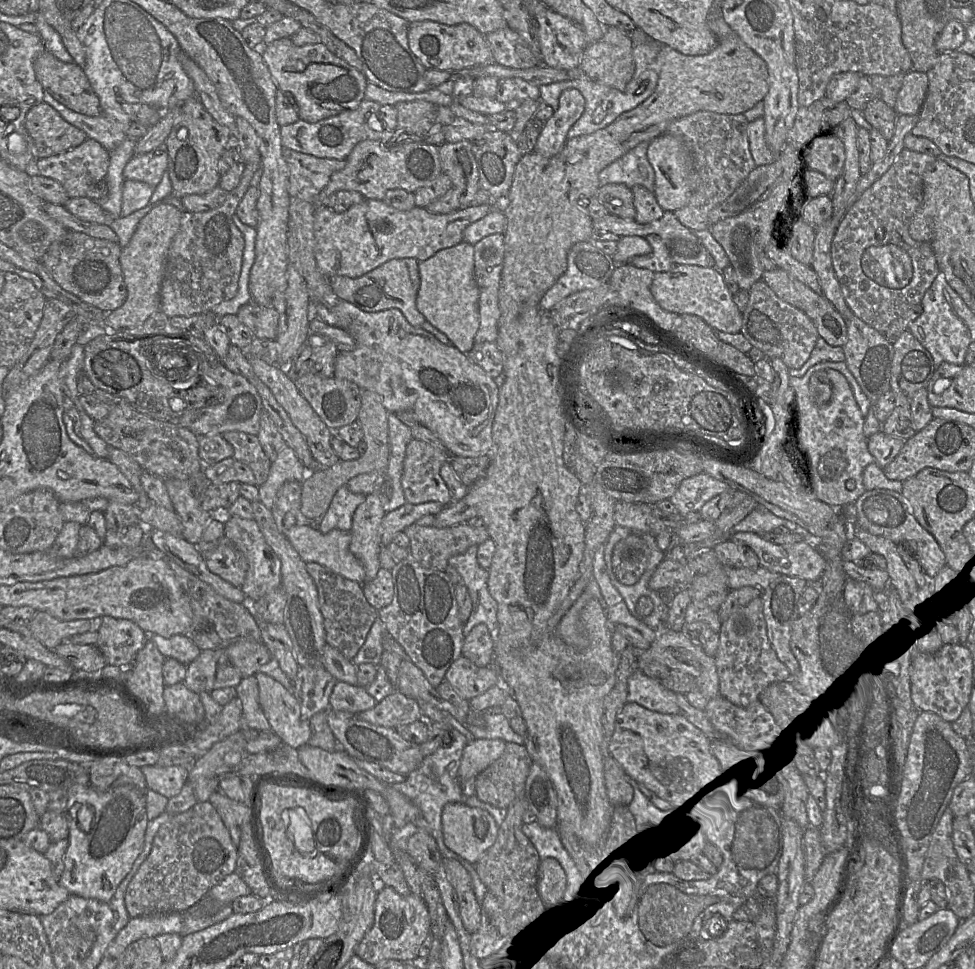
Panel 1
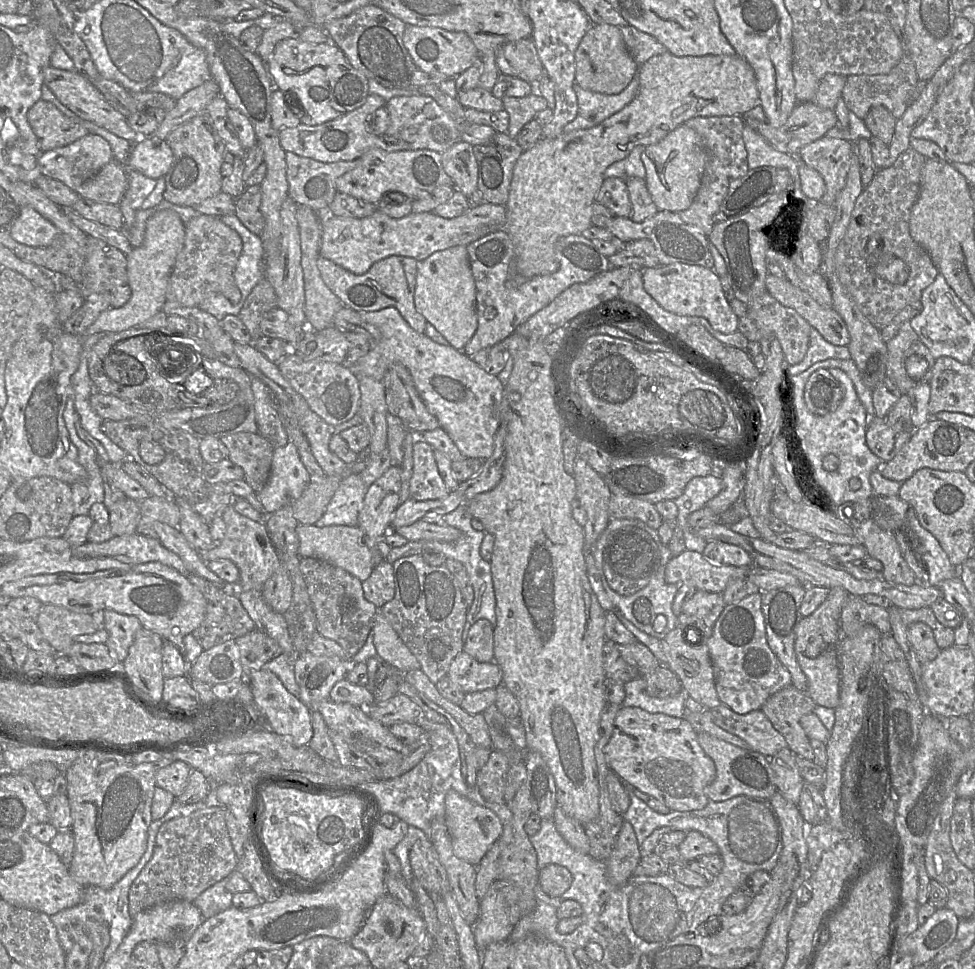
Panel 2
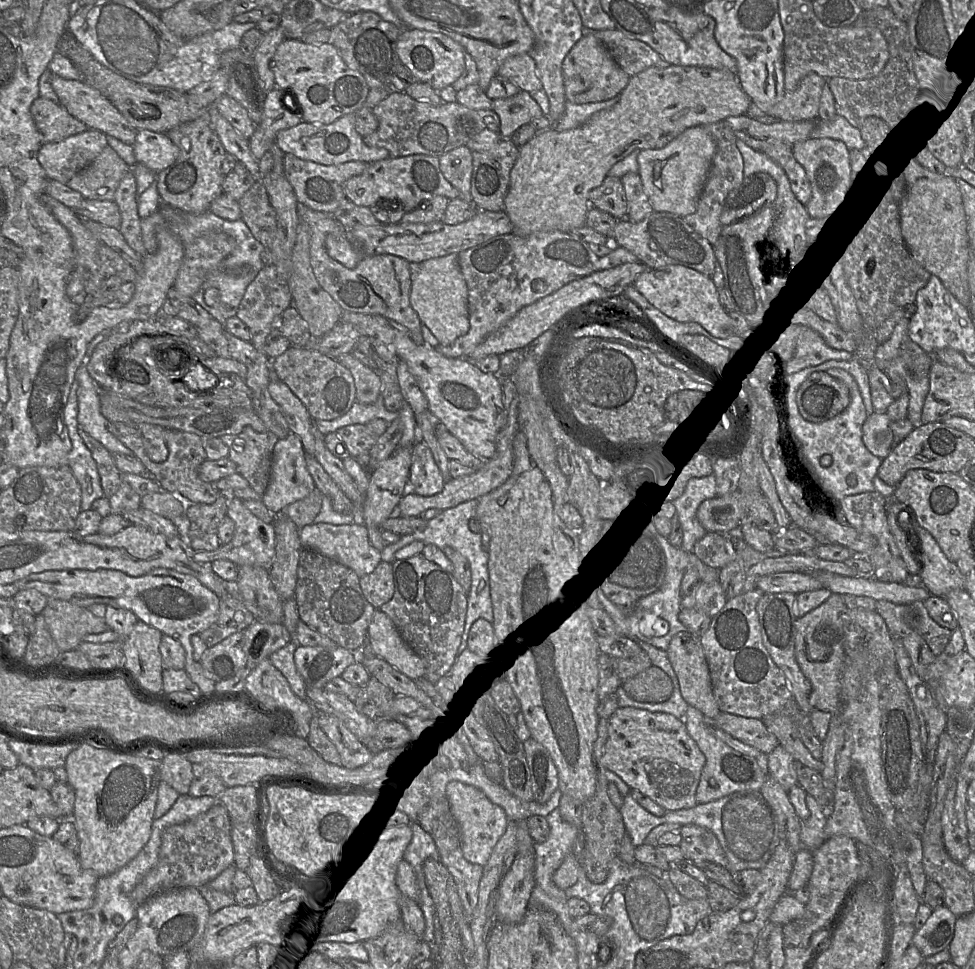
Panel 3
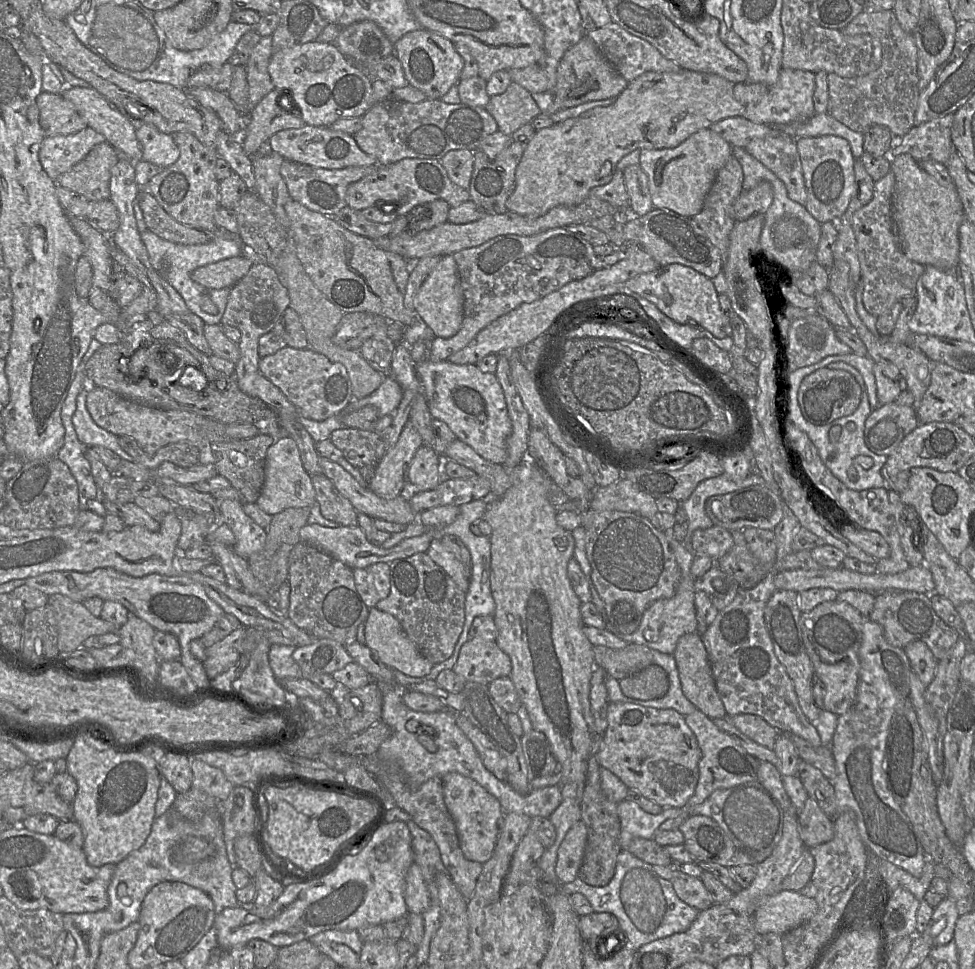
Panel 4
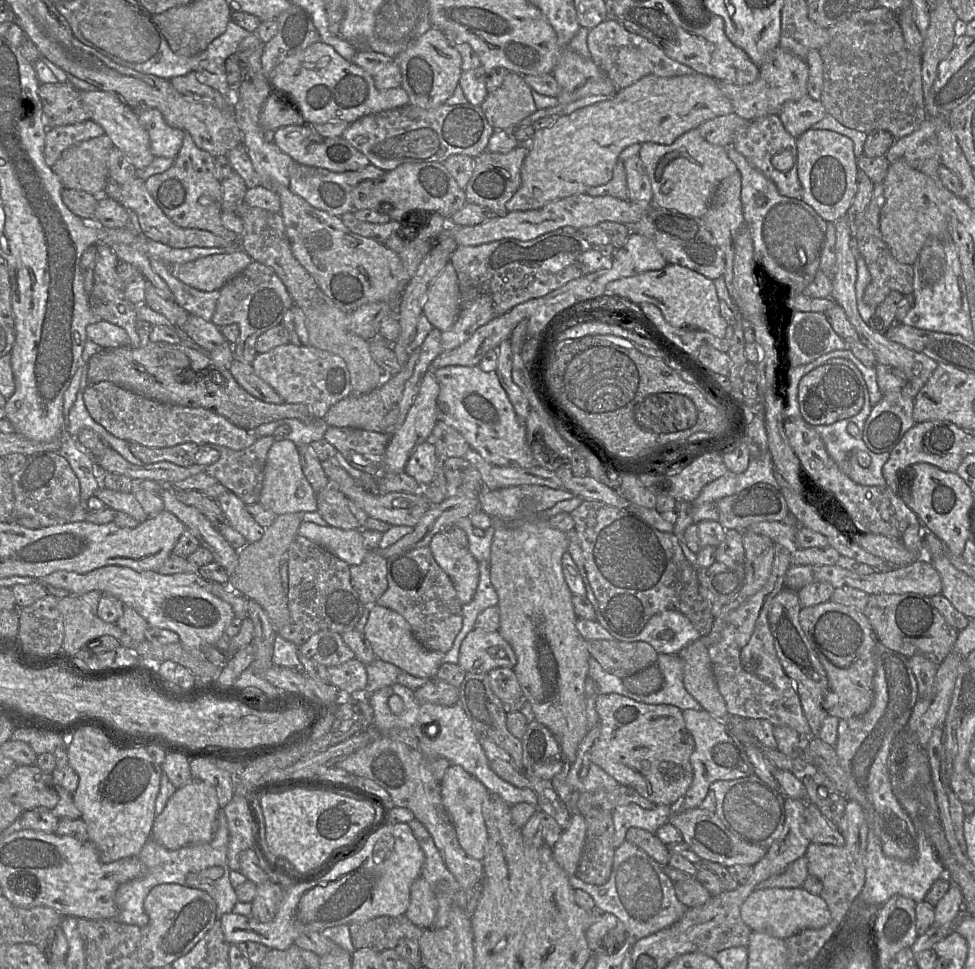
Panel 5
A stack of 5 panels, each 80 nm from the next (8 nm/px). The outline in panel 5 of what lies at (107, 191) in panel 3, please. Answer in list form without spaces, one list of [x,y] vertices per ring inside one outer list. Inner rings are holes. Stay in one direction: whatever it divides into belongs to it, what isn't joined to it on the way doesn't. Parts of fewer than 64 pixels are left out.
[[[106,134],[80,142],[65,150],[52,170],[64,188],[105,196],[109,155],[113,148]]]

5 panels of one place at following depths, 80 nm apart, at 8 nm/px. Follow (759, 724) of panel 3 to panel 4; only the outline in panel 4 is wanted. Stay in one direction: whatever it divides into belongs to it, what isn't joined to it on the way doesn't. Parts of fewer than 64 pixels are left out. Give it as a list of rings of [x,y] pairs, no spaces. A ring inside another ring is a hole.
[[[753,714],[727,715],[726,717],[740,732],[756,743],[769,749],[774,748],[780,732],[762,717]]]

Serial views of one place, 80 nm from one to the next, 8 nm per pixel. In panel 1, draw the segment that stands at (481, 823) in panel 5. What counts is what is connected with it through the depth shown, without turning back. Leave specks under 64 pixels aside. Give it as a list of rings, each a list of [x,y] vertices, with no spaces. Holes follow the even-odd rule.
[[[449,802],[441,816],[445,846],[471,865],[494,844],[499,826],[487,811]]]

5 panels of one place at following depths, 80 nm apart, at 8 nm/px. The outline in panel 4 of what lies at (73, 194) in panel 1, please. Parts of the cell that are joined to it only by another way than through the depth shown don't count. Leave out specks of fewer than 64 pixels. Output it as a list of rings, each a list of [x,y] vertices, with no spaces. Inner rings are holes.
[[[89,126],[74,134],[46,137],[39,150],[40,164],[57,184],[58,178],[103,141],[104,136]]]

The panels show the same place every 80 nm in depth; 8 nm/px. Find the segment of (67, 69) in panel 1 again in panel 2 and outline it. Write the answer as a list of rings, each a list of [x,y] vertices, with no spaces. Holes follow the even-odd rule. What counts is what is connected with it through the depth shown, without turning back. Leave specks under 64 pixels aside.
[[[52,67],[44,70],[43,83],[52,91],[56,98],[74,114],[103,127],[115,135],[134,143],[140,136],[129,126],[127,118],[117,111],[103,96],[103,94],[81,73],[76,70],[68,71]]]

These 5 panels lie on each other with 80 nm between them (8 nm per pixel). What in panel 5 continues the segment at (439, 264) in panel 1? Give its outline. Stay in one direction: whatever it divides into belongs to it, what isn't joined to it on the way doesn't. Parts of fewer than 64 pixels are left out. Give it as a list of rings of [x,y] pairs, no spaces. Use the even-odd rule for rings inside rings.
[[[449,261],[432,281],[422,314],[434,328],[445,331],[453,326],[459,310],[460,292],[457,273]]]

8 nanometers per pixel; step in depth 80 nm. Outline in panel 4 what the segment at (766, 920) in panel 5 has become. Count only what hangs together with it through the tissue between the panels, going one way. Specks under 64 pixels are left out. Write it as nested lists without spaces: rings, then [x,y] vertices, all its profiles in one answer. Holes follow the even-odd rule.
[[[782,890],[764,899],[756,909],[754,927],[758,935],[777,933],[783,935],[789,930],[808,921],[817,912],[818,905],[815,898],[802,895],[799,891]]]

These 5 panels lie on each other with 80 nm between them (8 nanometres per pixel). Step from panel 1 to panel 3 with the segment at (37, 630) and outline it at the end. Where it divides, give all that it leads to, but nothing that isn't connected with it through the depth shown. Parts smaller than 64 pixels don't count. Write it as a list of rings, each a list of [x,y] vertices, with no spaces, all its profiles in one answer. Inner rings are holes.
[[[50,599],[40,613],[61,652],[77,649],[87,634],[109,629],[103,618],[95,617],[88,608],[60,599]]]

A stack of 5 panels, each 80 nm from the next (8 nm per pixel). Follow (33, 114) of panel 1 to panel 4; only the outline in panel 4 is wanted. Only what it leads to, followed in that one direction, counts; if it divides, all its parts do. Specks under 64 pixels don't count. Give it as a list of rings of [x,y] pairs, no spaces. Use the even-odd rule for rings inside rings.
[[[42,91],[36,103],[39,122],[46,137],[70,135],[87,127],[85,119],[62,94]]]

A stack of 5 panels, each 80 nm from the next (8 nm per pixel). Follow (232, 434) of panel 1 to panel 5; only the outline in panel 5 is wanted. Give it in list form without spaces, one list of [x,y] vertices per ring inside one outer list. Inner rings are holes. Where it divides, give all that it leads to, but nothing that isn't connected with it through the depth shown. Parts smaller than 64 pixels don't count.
[[[272,436],[257,437],[251,446],[238,451],[217,444],[207,444],[210,449],[217,450],[220,457],[215,463],[208,465],[205,472],[216,478],[220,484],[237,495],[246,505],[256,503],[259,501],[263,486],[267,453],[274,441]]]

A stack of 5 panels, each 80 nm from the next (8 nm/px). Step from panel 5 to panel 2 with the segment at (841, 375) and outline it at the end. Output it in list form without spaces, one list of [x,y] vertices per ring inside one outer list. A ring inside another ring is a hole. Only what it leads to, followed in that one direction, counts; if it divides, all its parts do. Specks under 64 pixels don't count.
[[[818,369],[808,378],[804,388],[804,400],[814,415],[824,416],[837,409],[844,397],[842,385],[828,369]]]

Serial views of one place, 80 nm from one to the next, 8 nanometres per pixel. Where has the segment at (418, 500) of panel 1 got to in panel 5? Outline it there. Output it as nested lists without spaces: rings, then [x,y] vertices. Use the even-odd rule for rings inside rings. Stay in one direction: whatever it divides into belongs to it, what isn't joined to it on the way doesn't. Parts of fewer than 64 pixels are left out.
[[[431,441],[421,443],[409,458],[405,472],[413,477],[423,488],[436,477],[436,467],[439,457]]]

